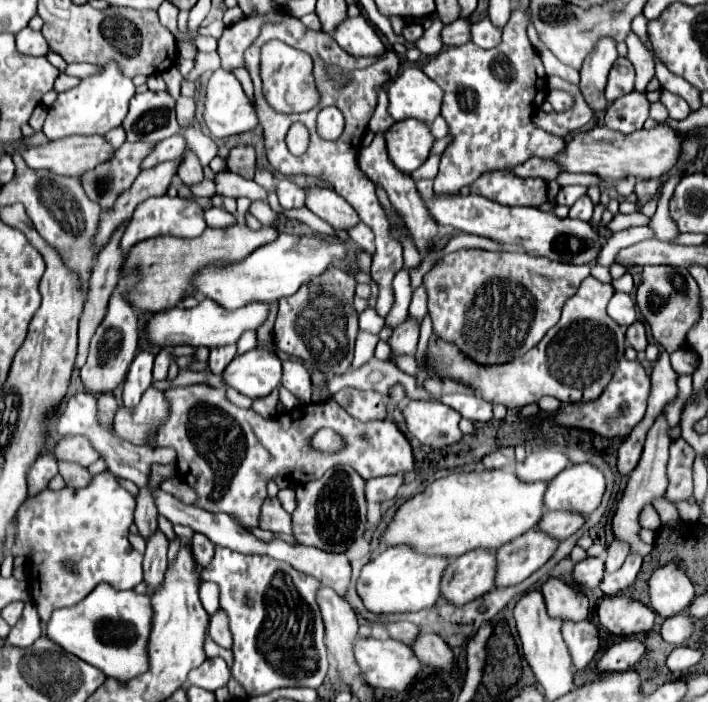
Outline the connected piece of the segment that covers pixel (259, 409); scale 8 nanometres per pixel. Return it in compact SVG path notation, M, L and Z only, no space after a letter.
M279 389L270 395L254 400L252 408L264 418L274 417L277 413L276 406L279 402Z

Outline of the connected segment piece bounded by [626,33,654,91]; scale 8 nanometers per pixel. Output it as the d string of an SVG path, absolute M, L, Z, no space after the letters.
M634 33L628 35L626 45L628 45L628 59L632 61L636 69L636 91L646 91L648 81L654 77L652 55L648 53L648 49L640 43L640 39Z

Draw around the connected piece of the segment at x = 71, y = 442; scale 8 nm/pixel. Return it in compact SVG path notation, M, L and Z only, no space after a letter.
M68 437L56 443L56 447L48 449L46 453L50 453L56 461L68 461L68 463L76 463L82 467L88 467L90 463L94 463L98 459L96 451L92 451L88 439L80 439L80 437Z

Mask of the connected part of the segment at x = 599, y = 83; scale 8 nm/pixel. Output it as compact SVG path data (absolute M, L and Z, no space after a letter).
M602 37L594 45L594 51L582 63L580 89L582 89L584 97L588 99L588 103L594 107L594 111L606 109L604 87L606 87L608 71L612 69L616 59L618 59L616 41L612 37Z

